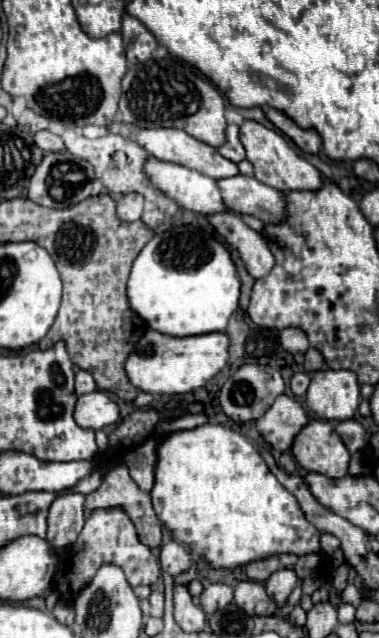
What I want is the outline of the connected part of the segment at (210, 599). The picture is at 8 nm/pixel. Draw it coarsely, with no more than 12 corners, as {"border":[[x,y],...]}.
{"border":[[211,583],[201,593],[207,615],[233,601],[233,587]]}

